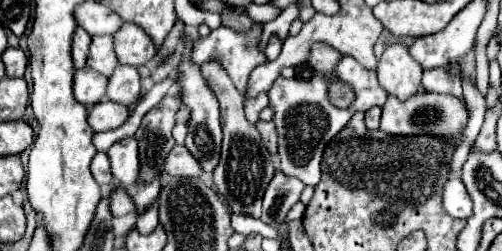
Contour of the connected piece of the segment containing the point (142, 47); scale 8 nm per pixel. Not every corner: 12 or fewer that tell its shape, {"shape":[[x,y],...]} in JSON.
{"shape":[[132,22],[114,32],[120,64],[142,66],[156,54],[150,36]]}

